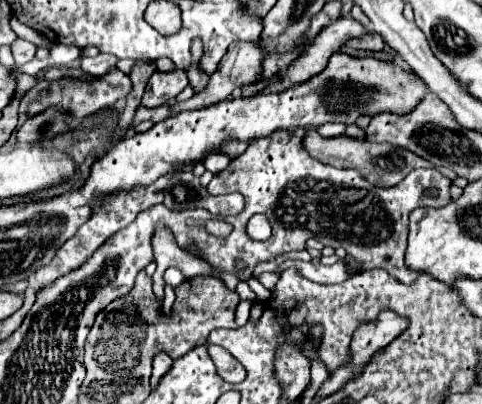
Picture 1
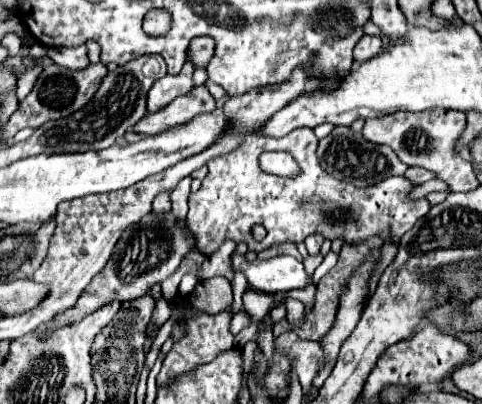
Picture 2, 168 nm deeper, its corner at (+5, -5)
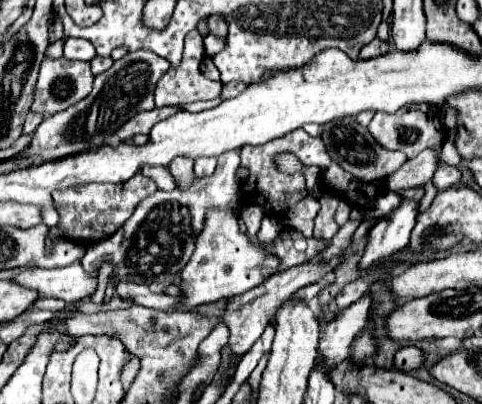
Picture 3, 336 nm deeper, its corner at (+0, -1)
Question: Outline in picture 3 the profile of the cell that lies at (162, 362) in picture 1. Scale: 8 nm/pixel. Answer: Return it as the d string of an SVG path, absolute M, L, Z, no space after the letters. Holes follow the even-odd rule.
M144 167L142 173L148 175L150 179L154 179L154 183L158 185L160 191L172 191L176 187L176 181L174 181L172 173L164 167Z

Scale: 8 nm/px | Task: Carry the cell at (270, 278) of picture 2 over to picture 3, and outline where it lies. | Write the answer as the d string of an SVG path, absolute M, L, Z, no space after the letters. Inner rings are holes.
M212 211L210 215L206 215L206 227L198 237L196 251L182 271L182 305L184 309L196 309L202 303L242 295L262 285L266 279L270 279L270 275L278 273L278 269L280 259L274 253L266 251L258 241L252 241L238 231L236 211Z

